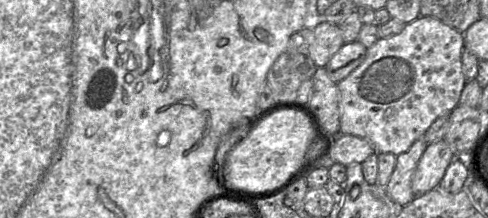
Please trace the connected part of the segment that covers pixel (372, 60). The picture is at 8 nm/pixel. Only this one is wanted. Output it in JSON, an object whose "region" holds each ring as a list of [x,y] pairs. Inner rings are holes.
{"region":[[[419,16],[407,23],[396,35],[379,38],[367,49],[363,62],[344,79],[337,82],[340,104],[340,132],[368,140],[376,153],[398,156],[422,138],[430,125],[440,116],[450,114],[459,104],[466,84],[462,72],[464,34],[430,16]]]}

